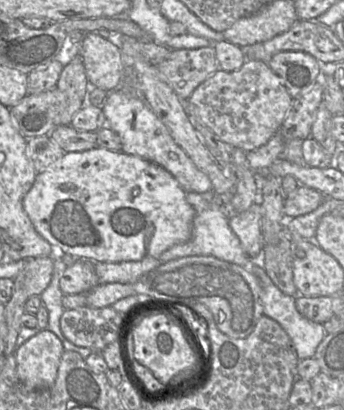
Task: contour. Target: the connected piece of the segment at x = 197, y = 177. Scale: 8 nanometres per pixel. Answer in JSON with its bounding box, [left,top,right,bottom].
[101,90,213,194]

